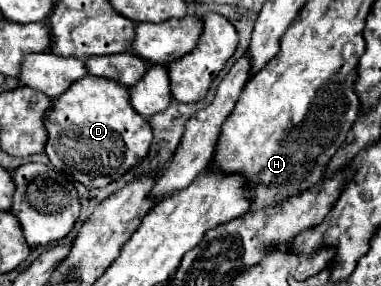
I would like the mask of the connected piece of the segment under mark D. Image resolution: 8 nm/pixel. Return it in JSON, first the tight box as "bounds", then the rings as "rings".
{"bounds":[45,74,153,188],"rings":[[[91,74],[73,82],[69,92],[53,100],[45,122],[49,132],[45,154],[49,162],[87,188],[103,188],[125,176],[147,156],[153,140],[149,122],[131,106],[129,88],[117,80]]]}

